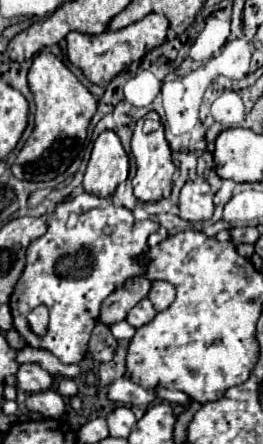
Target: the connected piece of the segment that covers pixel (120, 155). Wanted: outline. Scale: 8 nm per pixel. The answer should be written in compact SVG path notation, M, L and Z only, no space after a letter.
M104 130L92 148L92 156L84 174L84 190L108 198L120 182L129 176L130 158L112 130Z

